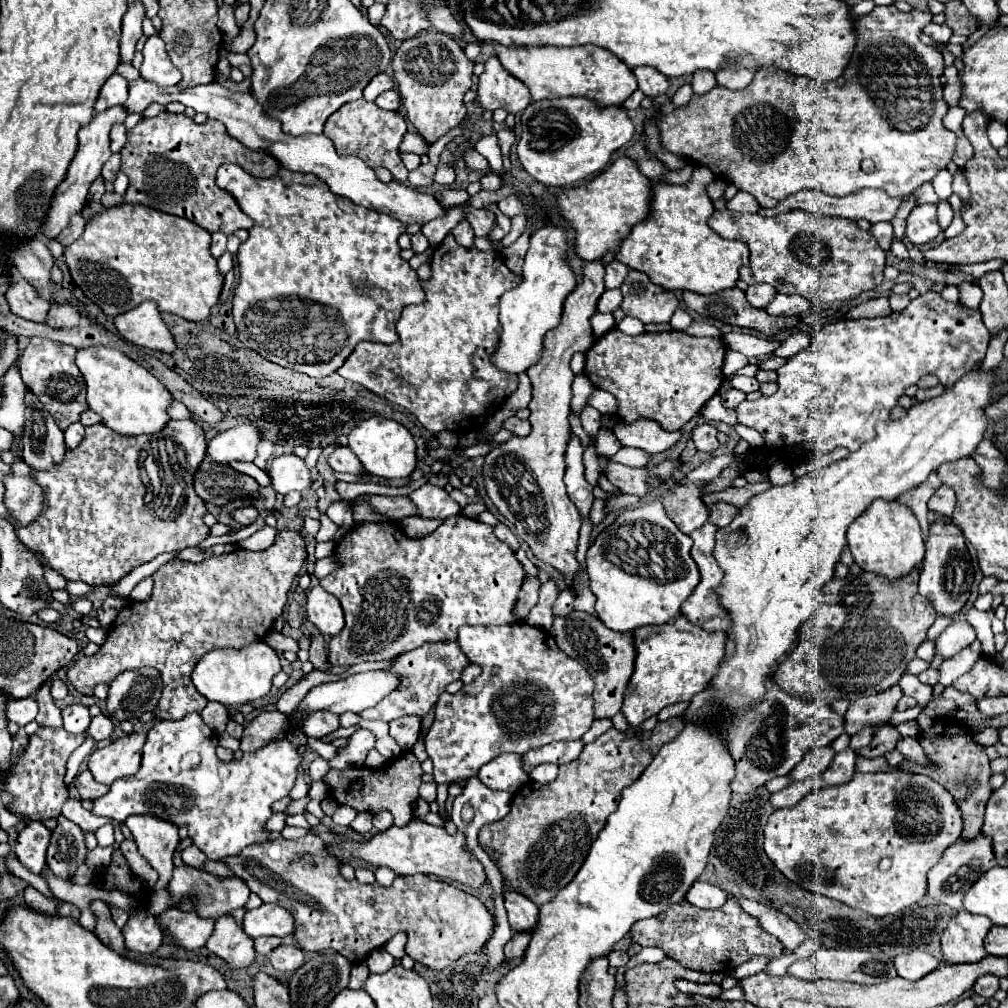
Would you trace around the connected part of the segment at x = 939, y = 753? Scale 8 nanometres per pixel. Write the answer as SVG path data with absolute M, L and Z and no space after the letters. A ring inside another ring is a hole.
M944 716L935 718L933 726L925 732L921 732L919 744L925 750L925 756L929 760L927 764L917 764L911 760L911 774L925 774L939 782L947 792L955 798L955 804L959 804L961 818L963 818L963 832L961 838L971 840L981 834L983 826L983 814L985 814L985 804L991 796L991 778L990 760L987 758L982 746L977 743L972 734L967 732L966 727L957 723L955 718Z

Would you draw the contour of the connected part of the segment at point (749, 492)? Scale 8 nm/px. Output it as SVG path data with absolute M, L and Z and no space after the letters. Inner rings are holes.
M759 482L759 484L747 484L743 488L727 488L721 490L719 494L705 494L701 500L705 506L713 506L713 502L727 502L731 506L745 506L749 502L749 498L753 498L759 492L765 492L767 488L771 488L769 482Z

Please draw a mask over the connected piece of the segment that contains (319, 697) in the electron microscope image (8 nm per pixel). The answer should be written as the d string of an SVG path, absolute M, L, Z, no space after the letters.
M377 670L377 672L363 672L363 674L353 674L347 676L343 680L335 680L335 682L327 682L327 684L319 684L315 686L305 698L303 702L289 714L289 720L293 726L303 726L303 720L315 712L315 710L329 710L335 714L343 714L343 712L361 712L365 708L375 706L377 702L381 702L389 692L393 692L399 686L401 678L393 672L385 672L385 670Z

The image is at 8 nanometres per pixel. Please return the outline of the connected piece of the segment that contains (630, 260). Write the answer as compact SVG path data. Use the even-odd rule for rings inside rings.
M697 166L687 184L653 184L651 212L643 222L631 228L631 234L617 250L615 260L645 272L653 284L659 284L669 292L689 290L707 296L733 288L739 280L739 268L749 264L749 248L743 242L721 238L707 226L713 204L705 186L713 180L715 176L709 168Z

